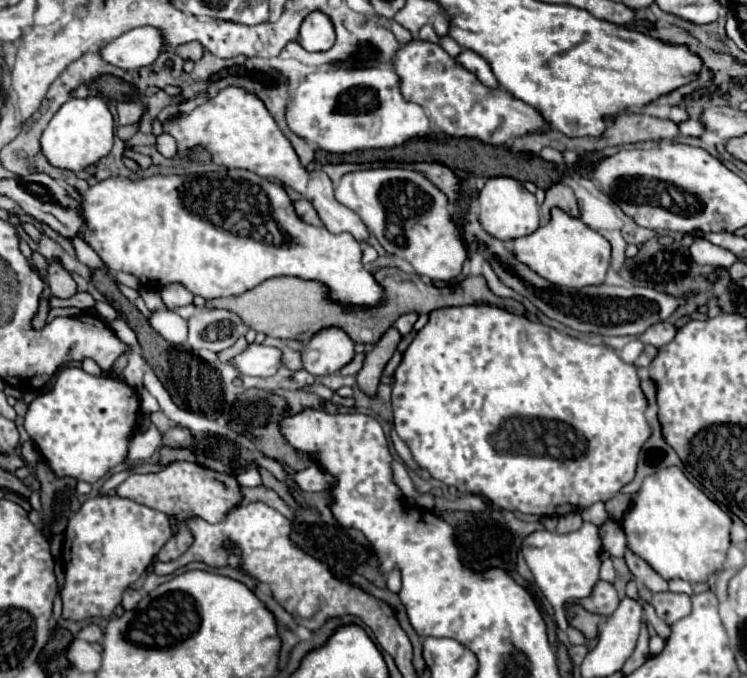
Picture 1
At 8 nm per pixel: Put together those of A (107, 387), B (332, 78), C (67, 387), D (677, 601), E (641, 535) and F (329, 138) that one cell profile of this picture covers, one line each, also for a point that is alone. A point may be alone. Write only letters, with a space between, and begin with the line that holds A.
A C
B F
D
E

